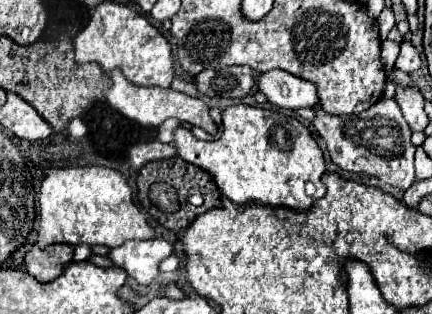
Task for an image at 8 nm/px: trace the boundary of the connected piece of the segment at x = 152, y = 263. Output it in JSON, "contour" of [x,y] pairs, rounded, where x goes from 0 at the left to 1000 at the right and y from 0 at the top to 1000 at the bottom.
{"contour":[[[377,758],[303,764],[252,803],[262,847],[285,854],[326,911],[340,911],[368,866],[368,834],[400,803],[400,777]]]}

